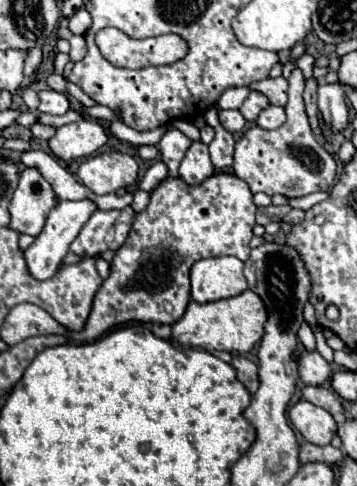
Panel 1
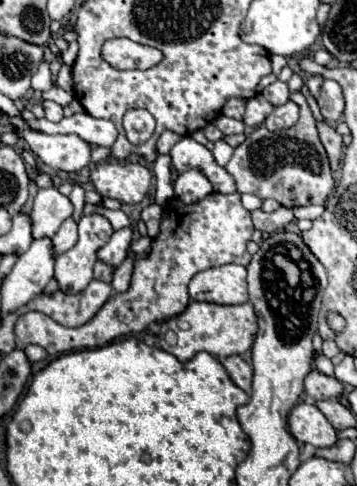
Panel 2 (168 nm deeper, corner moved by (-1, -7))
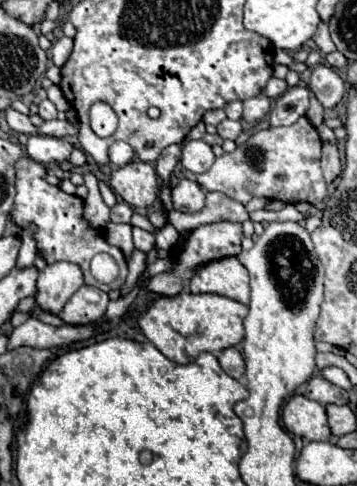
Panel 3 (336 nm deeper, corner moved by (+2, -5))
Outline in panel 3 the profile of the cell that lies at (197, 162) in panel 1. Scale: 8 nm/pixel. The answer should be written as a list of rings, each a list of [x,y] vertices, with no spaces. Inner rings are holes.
[[[181,178],[173,188],[173,208],[179,212],[199,212],[205,206],[205,192],[195,180]]]

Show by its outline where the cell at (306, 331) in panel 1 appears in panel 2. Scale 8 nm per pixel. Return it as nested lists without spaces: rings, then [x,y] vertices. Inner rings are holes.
[[[314,352],[314,364],[316,364],[316,368],[322,372],[322,374],[332,374],[332,370],[334,370],[334,364],[332,364],[332,360],[330,358],[326,358],[322,352]]]

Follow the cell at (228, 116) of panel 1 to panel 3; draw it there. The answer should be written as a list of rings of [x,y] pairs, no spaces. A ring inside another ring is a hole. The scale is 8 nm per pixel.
[[[225,118],[225,120],[217,126],[217,134],[219,134],[221,138],[235,140],[241,132],[243,132],[243,128],[241,128],[241,122],[237,122],[237,120],[229,120],[229,118]]]

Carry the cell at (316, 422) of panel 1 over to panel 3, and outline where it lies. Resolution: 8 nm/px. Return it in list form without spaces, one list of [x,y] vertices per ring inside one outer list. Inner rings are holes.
[[[293,394],[283,406],[281,418],[283,418],[285,428],[295,436],[301,436],[307,440],[329,440],[331,438],[325,408],[319,402],[309,400],[307,396]]]

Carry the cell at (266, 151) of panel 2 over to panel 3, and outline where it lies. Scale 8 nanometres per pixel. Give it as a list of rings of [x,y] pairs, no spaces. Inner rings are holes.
[[[303,116],[291,126],[267,128],[253,134],[245,144],[237,146],[235,152],[223,154],[207,172],[197,174],[197,184],[207,192],[223,192],[241,204],[247,204],[257,196],[289,204],[309,202],[315,206],[327,196],[327,184],[323,180],[319,160],[321,138],[313,124]]]

